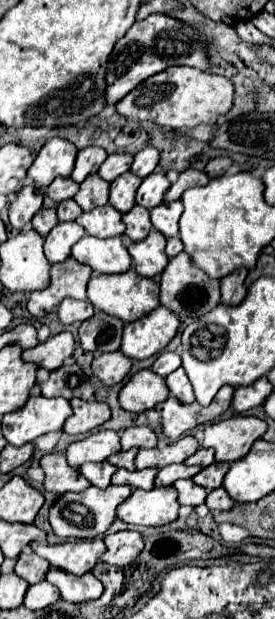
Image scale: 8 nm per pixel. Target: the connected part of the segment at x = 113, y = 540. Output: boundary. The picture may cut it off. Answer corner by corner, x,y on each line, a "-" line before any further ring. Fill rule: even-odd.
133,530
107,534
105,546
107,546
107,552
101,556
103,562
113,564
113,566
127,566
143,550
143,536

